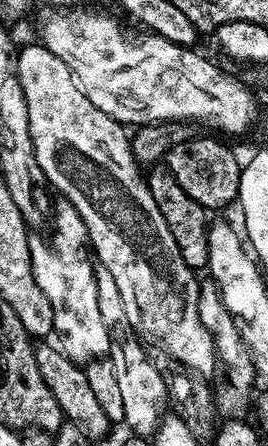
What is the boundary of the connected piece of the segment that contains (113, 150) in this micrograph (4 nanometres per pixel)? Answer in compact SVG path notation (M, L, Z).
M41 42L33 43L28 45L23 52L21 49L17 53L16 63L20 86L24 90L24 102L28 102L28 130L32 134L32 146L35 148L36 160L46 175L47 185L55 193L58 191L57 195L61 199L72 202L72 206L76 206L80 218L84 218L84 222L88 226L93 255L96 257L97 263L106 268L108 274L112 274L112 279L116 282L117 288L120 289L120 298L124 298L124 314L130 325L134 327L134 331L139 334L146 331L152 339L162 343L161 347L169 356L176 358L179 365L185 366L191 373L203 378L210 378L214 368L216 372L219 367L219 362L218 355L214 352L212 334L208 334L208 330L204 328L204 322L200 322L200 314L198 313L198 285L200 280L199 277L194 277L197 276L195 269L190 268L188 262L184 262L184 258L180 254L180 246L176 246L176 238L172 238L172 230L168 230L168 222L164 222L164 214L160 214L160 206L156 206L156 198L152 198L147 177L133 156L132 149L130 149L131 137L128 135L127 129L108 114L104 114L104 110L100 110L96 106L92 106L92 102L88 102L88 98L78 87L78 81L71 76L70 68L64 62L60 62L60 58L56 58L56 54L52 54L52 50L45 48Z

